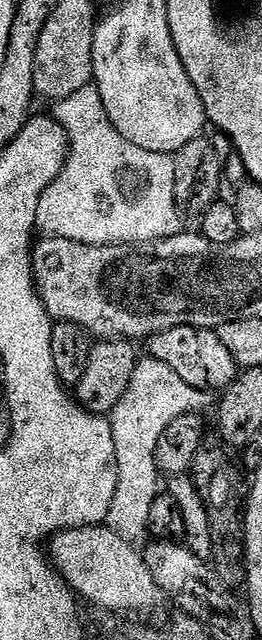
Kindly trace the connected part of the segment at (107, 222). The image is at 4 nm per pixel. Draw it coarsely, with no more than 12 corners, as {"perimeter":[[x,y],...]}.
{"perimeter":[[59,104],[67,164],[37,204],[36,227],[86,246],[130,246],[184,229],[175,198],[119,196],[110,122]]}

